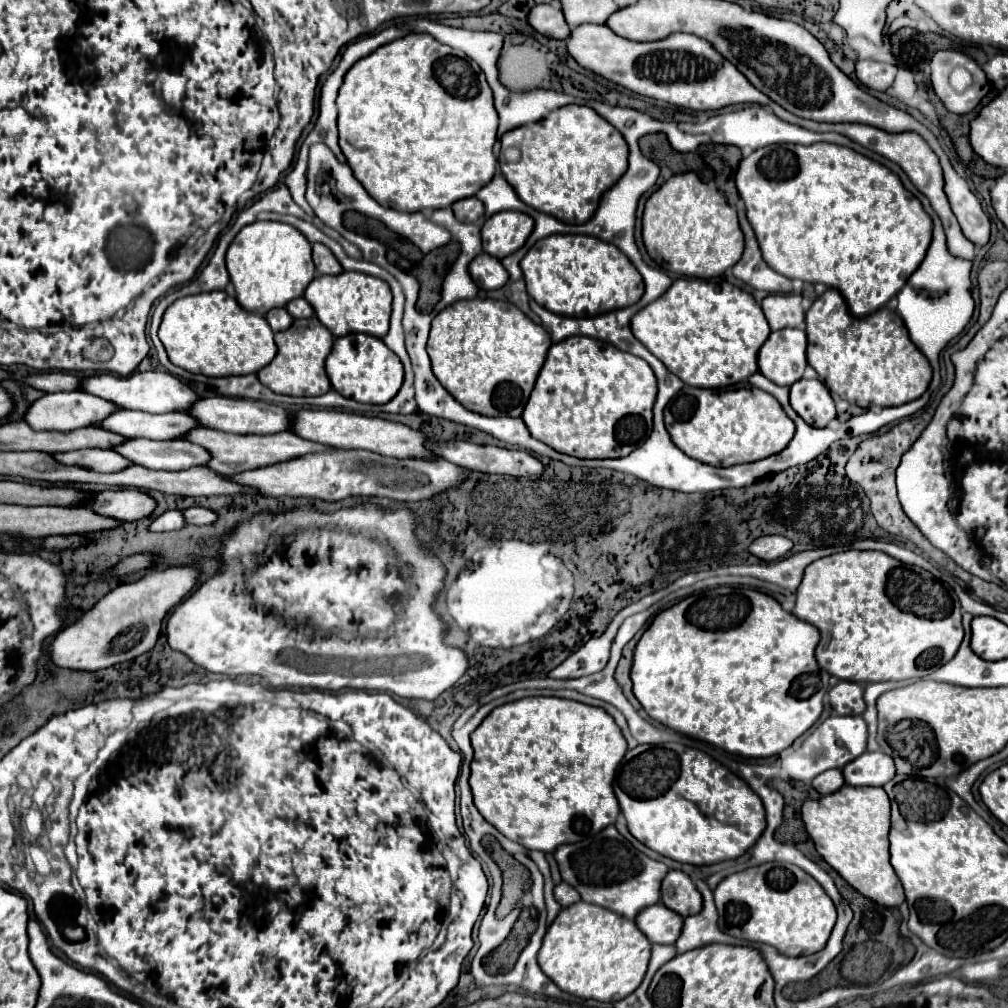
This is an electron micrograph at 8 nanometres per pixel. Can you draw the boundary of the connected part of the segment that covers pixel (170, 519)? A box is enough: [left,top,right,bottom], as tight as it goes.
[151,510,185,532]

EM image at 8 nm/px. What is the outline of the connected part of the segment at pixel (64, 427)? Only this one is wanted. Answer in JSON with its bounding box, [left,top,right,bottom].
[25,392,119,432]

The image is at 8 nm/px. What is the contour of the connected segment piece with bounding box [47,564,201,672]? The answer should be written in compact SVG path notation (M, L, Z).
M183 564L153 570L137 582L119 584L91 610L55 634L47 648L51 662L59 668L95 672L149 652L159 638L163 618L195 588L199 576L201 570L197 566Z

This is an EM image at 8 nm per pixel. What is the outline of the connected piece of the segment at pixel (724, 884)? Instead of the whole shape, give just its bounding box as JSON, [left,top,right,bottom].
[715,862,837,956]

